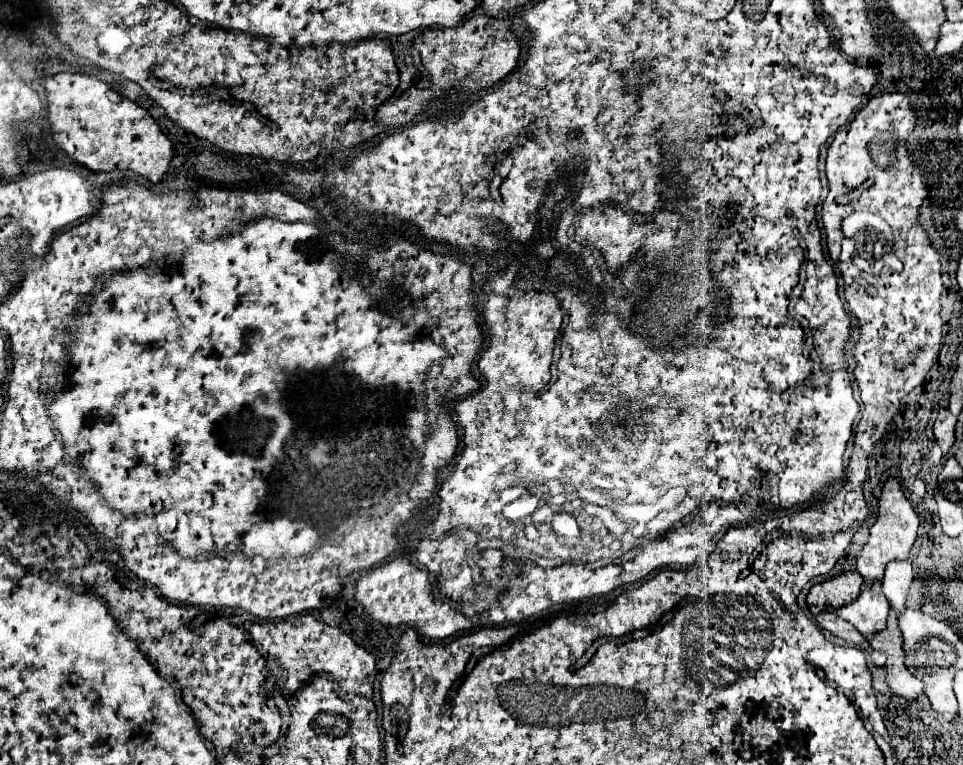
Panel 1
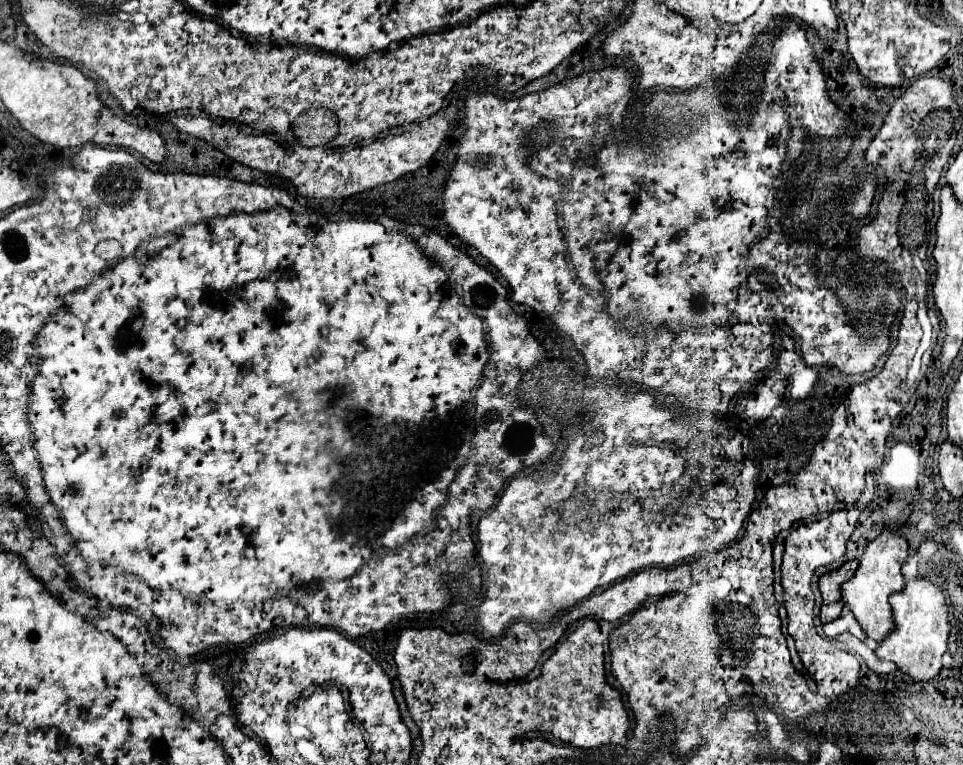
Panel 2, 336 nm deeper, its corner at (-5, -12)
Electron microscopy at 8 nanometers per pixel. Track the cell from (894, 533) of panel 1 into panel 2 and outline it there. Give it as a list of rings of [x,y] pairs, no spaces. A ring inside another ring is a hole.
[[[883,530],[867,548],[865,554],[861,556],[859,568],[855,572],[855,576],[843,584],[843,600],[849,606],[849,610],[853,612],[853,616],[857,618],[857,622],[861,624],[861,628],[865,630],[865,634],[871,640],[881,640],[891,628],[893,628],[893,620],[891,620],[891,606],[889,606],[889,596],[893,592],[901,592],[903,588],[903,576],[901,576],[901,566],[907,558],[907,538],[901,534],[893,534],[889,530]]]

